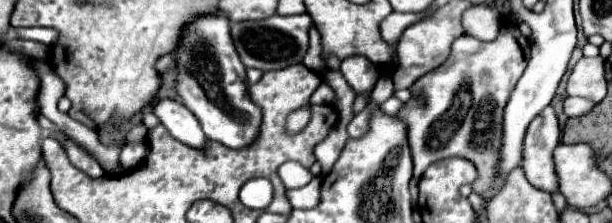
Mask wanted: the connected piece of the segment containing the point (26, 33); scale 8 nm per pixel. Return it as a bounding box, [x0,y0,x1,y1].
[16,28,56,46]

